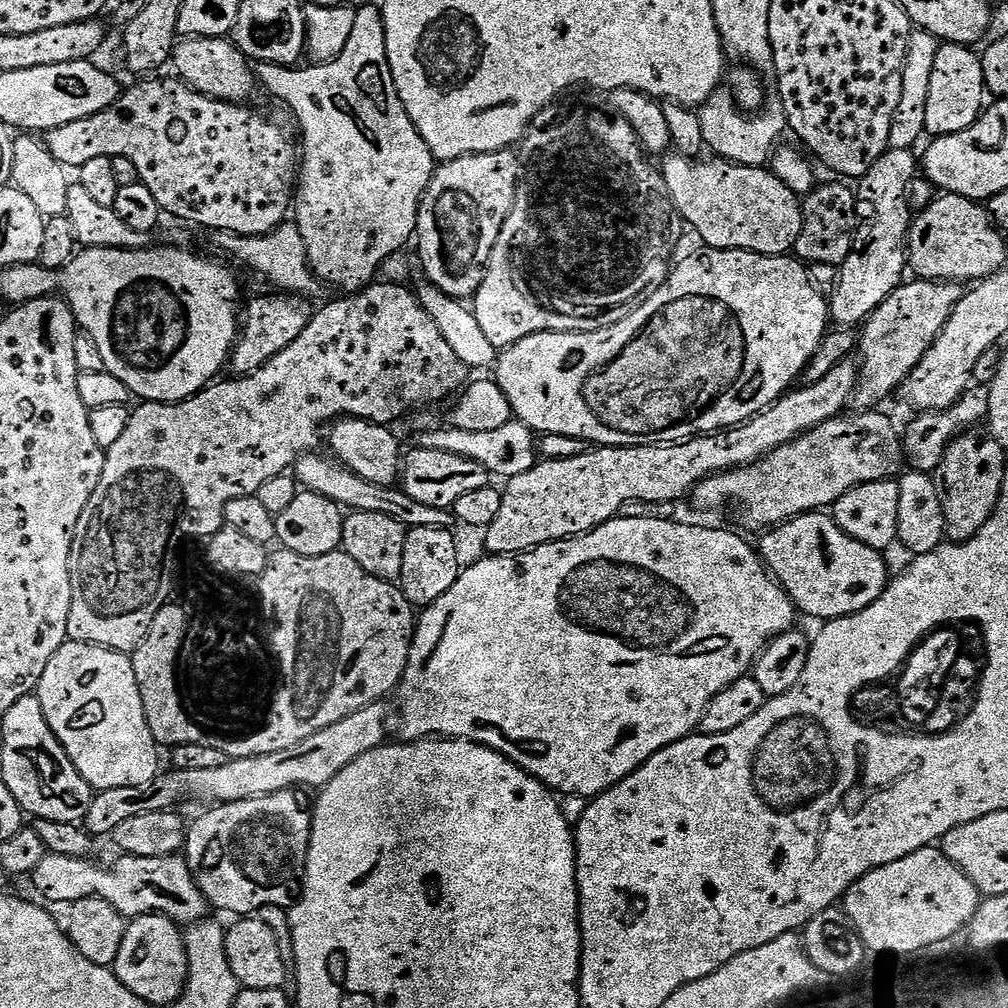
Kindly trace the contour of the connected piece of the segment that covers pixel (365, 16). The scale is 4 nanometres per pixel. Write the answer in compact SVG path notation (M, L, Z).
M372 4L359 5L356 8L354 18L354 30L350 30L350 38L346 46L342 46L342 54L338 54L332 60L313 63L313 68L305 66L288 67L283 64L257 63L254 75L261 85L264 84L296 115L300 123L300 132L304 135L304 148L302 144L302 163L298 168L298 179L294 189L294 222L302 234L302 242L306 242L306 254L308 265L312 267L312 275L317 281L334 284L351 294L368 287L377 279L383 264L392 256L397 255L406 247L416 235L416 219L420 213L420 199L432 181L432 173L436 171L438 164L434 159L430 146L418 134L410 114L406 114L406 106L402 106L402 98L398 98L398 90L394 86L394 78L390 74L390 62L386 58L386 30L384 29L384 14L379 7Z

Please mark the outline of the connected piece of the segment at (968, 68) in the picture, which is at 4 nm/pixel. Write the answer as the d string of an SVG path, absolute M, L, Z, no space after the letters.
M941 43L938 50L938 58L934 62L934 74L930 74L930 95L926 97L926 126L925 133L929 137L949 136L966 130L976 121L980 113L986 107L986 89L984 75L982 74L982 62L969 45Z

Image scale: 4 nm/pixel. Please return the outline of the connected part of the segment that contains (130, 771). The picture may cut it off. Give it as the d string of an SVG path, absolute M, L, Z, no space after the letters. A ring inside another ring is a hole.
M66 642L50 658L34 695L41 702L50 730L92 789L146 786L160 775L161 749L150 734L138 678L125 653Z

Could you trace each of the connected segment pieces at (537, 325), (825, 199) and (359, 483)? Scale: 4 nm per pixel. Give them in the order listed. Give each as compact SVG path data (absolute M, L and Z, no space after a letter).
M503 250L493 252L492 259L488 262L484 281L482 286L478 286L474 297L474 311L480 329L486 334L486 339L494 342L498 350L509 348L514 342L522 342L522 338L530 338L530 334L561 331L589 332L598 330L602 326L601 321L598 320L552 316L552 312L540 312L536 304L524 300L524 296L520 296L520 292L516 292L516 287L512 285L512 276L508 276L508 263L504 261Z
M836 182L840 184L817 183L811 192L803 197L802 207L804 209L804 221L802 230L796 239L794 249L795 259L803 262L805 265L810 264L835 264L837 266L846 262L846 258L852 253L852 242L856 239L856 230L858 219L856 220L856 204L858 205L858 196L855 191L852 192L847 188L847 183Z
M305 454L294 465L294 475L303 491L322 494L339 504L344 510L386 514L404 525L405 529L434 526L450 530L456 526L458 521L449 509L430 507L423 505L422 502L414 502L414 498L410 498L410 494L406 494L403 487L400 486L387 488L378 486L378 482L366 482L366 478L358 478L358 474L354 474L335 459L329 458L327 455L325 455L326 457L320 455Z

